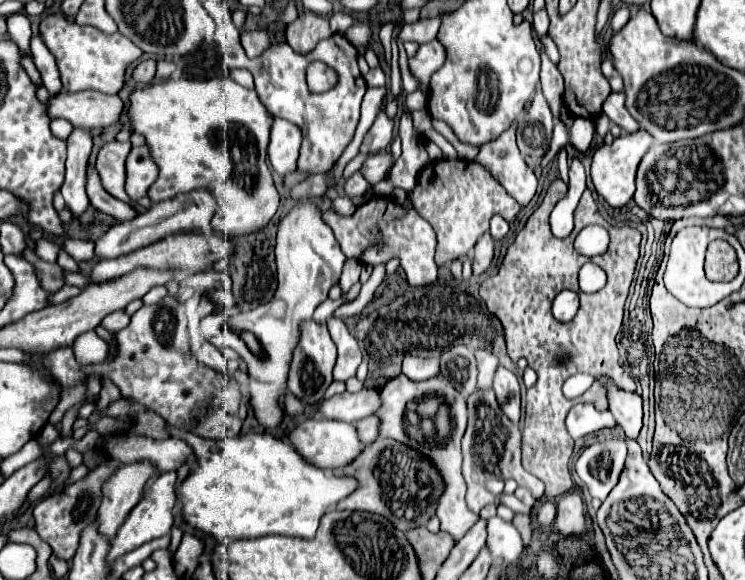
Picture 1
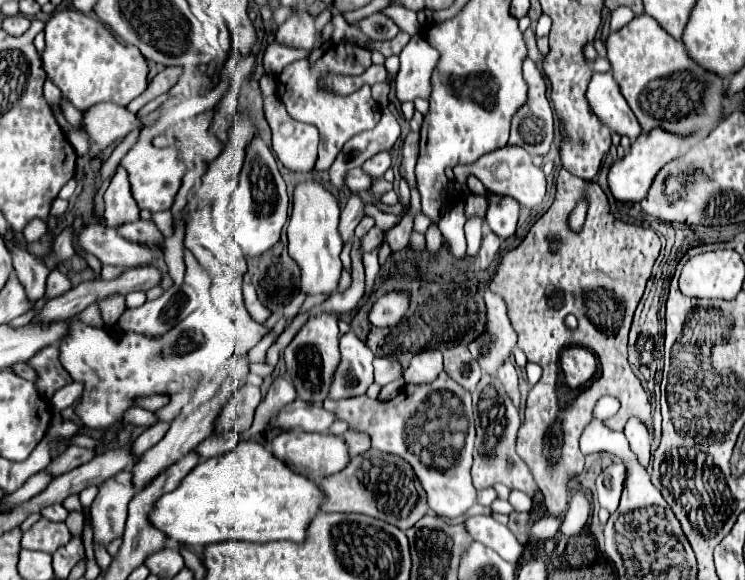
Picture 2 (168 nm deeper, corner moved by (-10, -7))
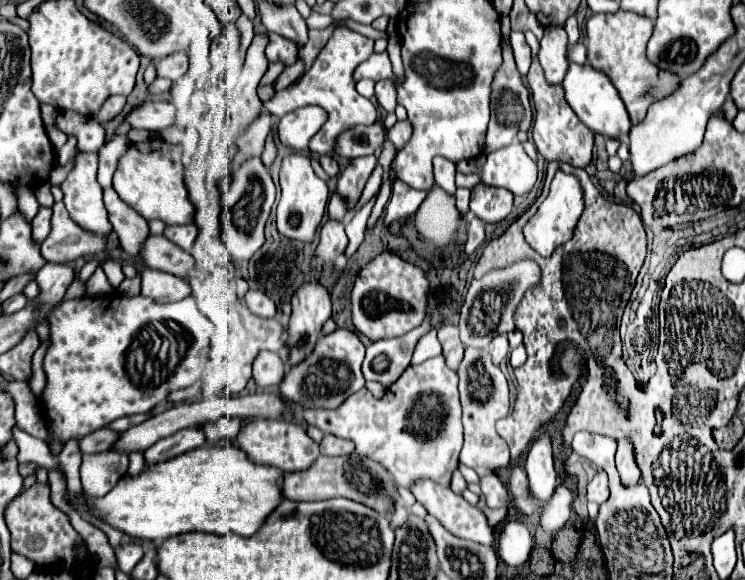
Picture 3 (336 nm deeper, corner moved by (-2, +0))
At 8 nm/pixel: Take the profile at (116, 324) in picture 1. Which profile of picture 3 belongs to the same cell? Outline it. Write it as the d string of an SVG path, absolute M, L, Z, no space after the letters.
M101 267L95 269L95 273L91 275L91 279L87 281L87 295L107 295L111 293L111 285L107 283L107 277L103 273Z

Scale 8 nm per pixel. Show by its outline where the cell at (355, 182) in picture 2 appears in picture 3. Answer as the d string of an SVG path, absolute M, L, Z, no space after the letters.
M321 155L321 157L319 157L319 163L321 163L323 171L325 171L329 177L339 175L339 165L337 165L337 161L335 161L331 155Z

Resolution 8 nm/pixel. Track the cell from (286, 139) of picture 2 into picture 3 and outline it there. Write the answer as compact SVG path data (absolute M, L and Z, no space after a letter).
M305 105L299 107L279 121L279 139L295 149L295 151L307 151L309 139L323 127L327 119L327 113L317 105Z

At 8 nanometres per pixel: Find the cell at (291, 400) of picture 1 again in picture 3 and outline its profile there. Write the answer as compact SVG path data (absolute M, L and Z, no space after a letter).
M259 353L253 361L253 381L259 387L273 387L279 385L285 375L283 361L277 353Z

